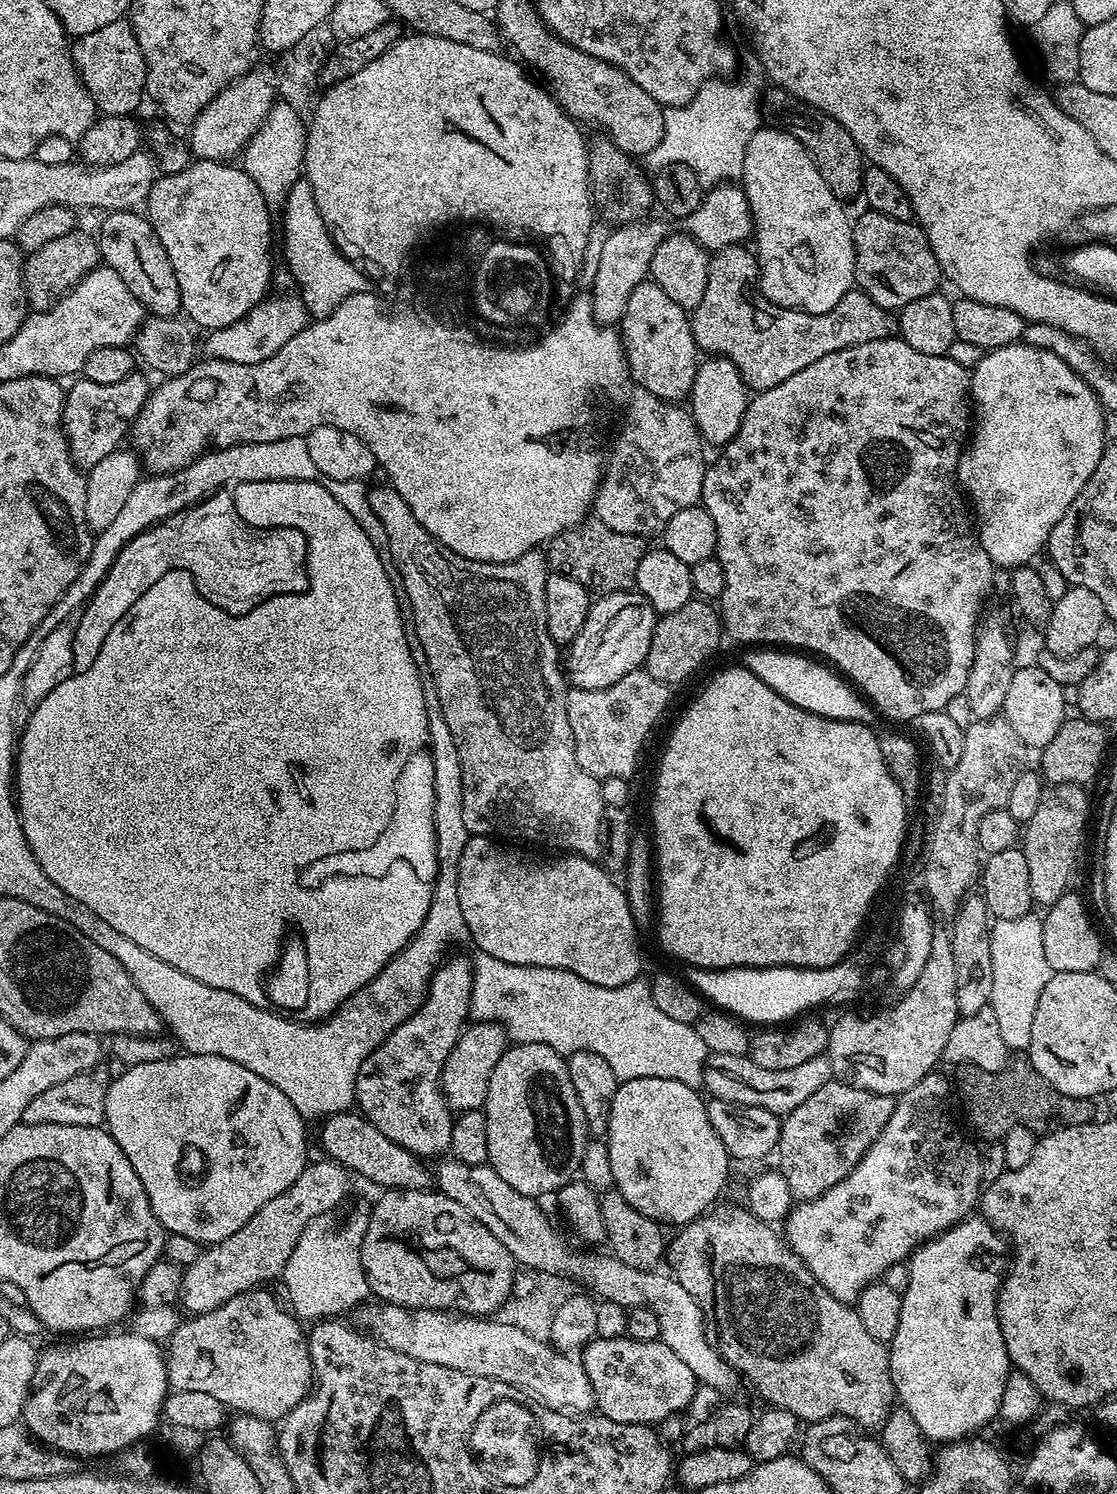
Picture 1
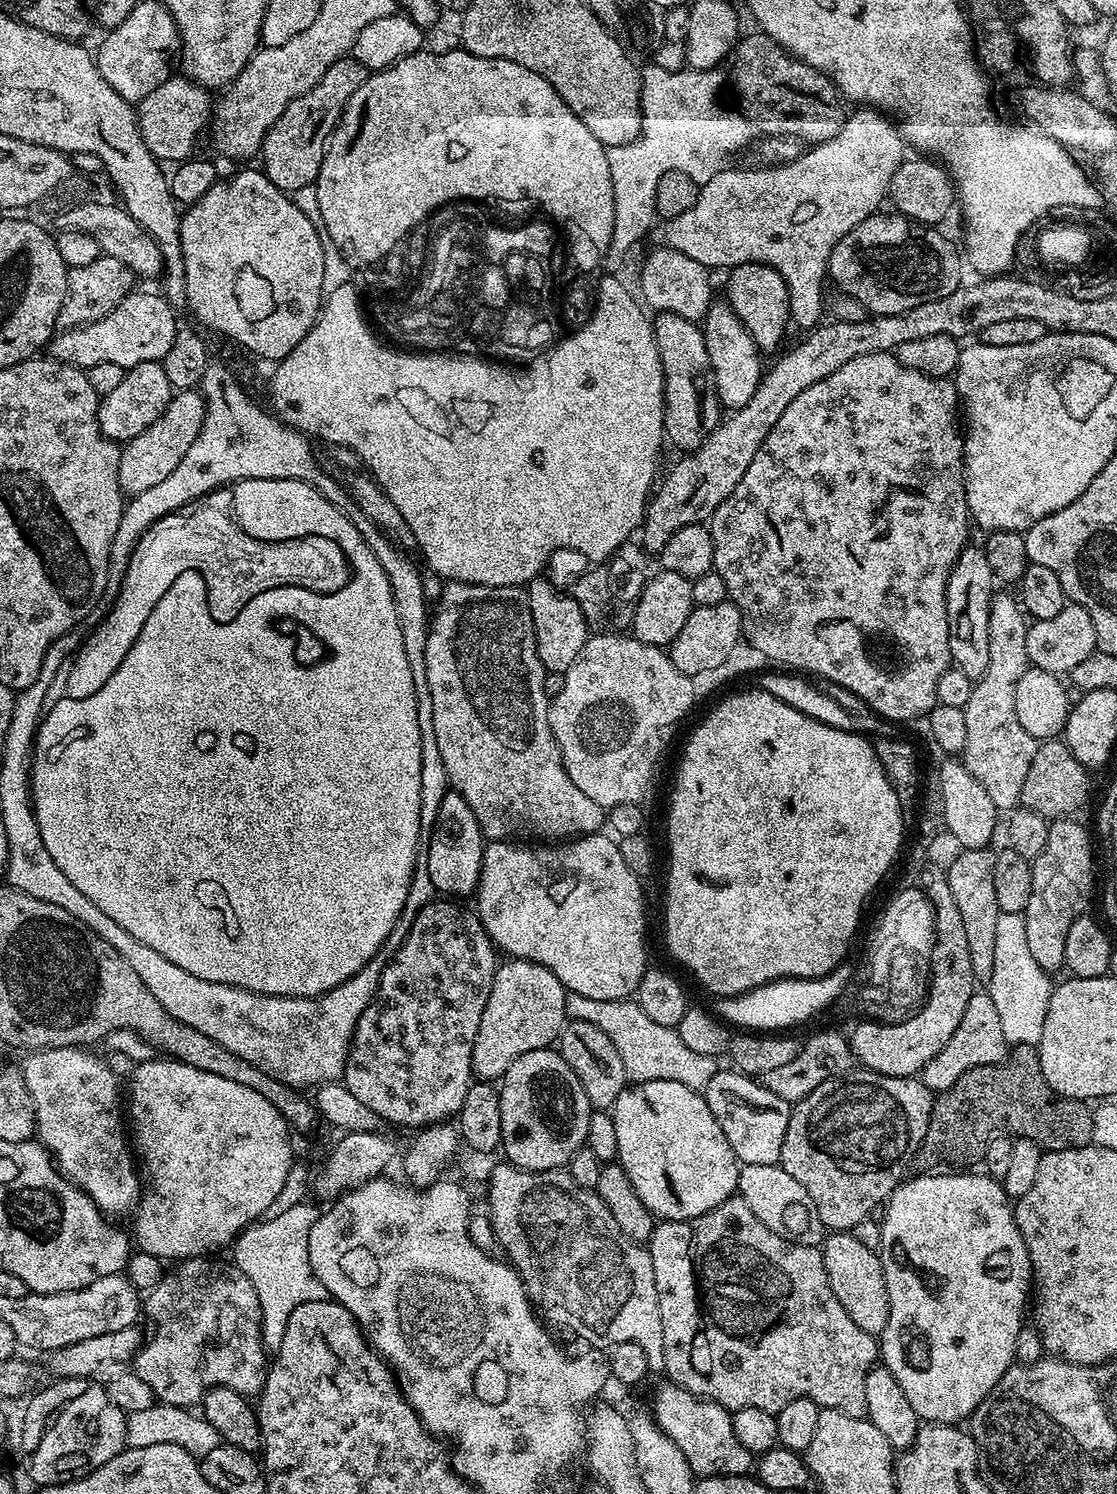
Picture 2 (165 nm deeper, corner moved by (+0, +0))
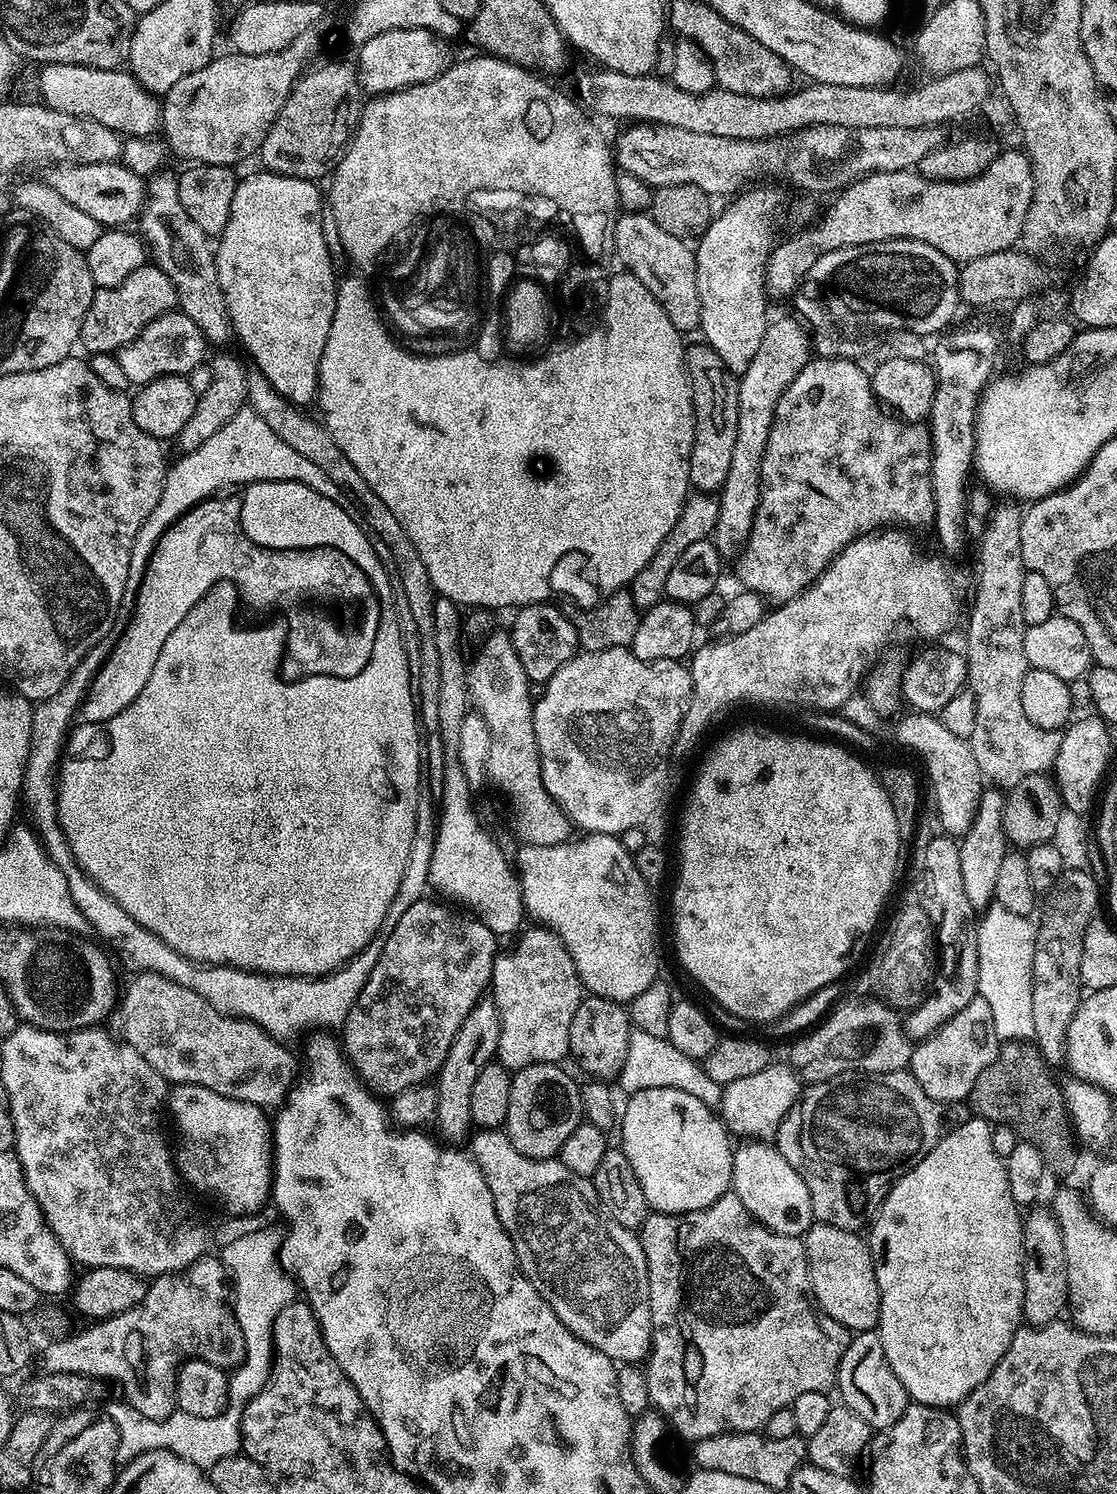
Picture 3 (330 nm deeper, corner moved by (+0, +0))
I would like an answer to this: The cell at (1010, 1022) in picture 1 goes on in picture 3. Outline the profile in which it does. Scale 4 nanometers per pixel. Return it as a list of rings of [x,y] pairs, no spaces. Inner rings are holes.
[[[995,902],[983,909],[976,925],[978,946],[978,995],[986,998],[994,1013],[994,1030],[1001,1042],[1005,1040],[1031,1041],[1034,1037],[1034,946],[1037,925],[1029,917],[1013,914],[1006,906]]]

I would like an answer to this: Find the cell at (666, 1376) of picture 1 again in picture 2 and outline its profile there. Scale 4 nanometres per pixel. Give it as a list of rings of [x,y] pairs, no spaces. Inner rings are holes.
[[[664,1382],[652,1400],[650,1411],[656,1425],[686,1454],[693,1476],[748,1476],[753,1471],[754,1454],[734,1438],[732,1412],[715,1400],[706,1400],[677,1384]]]

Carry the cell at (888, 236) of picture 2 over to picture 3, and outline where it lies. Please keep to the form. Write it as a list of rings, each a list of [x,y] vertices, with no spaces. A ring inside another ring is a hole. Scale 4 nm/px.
[[[883,240],[877,244],[833,248],[820,256],[818,262],[814,262],[805,280],[797,288],[792,302],[799,319],[809,330],[810,343],[819,357],[827,360],[856,360],[866,346],[865,338],[856,334],[856,325],[863,324],[866,312],[874,311],[876,304],[892,311],[880,312],[876,316],[877,322],[886,330],[910,331],[925,338],[943,333],[957,319],[956,307],[961,307],[962,304],[958,264],[957,261],[946,258],[942,250],[934,250],[934,246],[926,246],[926,242],[917,240]]]

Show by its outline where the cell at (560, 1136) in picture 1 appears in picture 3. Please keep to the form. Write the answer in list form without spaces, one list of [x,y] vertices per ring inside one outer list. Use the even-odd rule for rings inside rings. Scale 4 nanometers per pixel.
[[[531,1064],[515,1069],[512,1077],[506,1133],[514,1149],[530,1159],[559,1157],[562,1142],[566,1142],[582,1122],[581,1085],[575,1084],[571,1074],[562,1069],[560,1064]]]

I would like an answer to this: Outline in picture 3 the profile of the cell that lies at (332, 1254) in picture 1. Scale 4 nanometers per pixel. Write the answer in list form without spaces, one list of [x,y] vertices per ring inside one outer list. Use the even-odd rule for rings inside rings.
[[[256,1228],[236,1236],[221,1252],[218,1252],[230,1277],[230,1307],[244,1339],[244,1360],[231,1369],[228,1378],[228,1405],[222,1414],[214,1418],[194,1418],[179,1410],[165,1420],[151,1420],[128,1403],[112,1404],[106,1412],[107,1419],[114,1422],[118,1430],[117,1461],[127,1462],[138,1454],[150,1450],[170,1450],[194,1466],[210,1470],[222,1458],[230,1458],[241,1451],[240,1423],[242,1414],[258,1393],[266,1386],[272,1373],[274,1353],[272,1350],[272,1331],[278,1310],[291,1304],[298,1296],[298,1284],[280,1264],[281,1229]]]

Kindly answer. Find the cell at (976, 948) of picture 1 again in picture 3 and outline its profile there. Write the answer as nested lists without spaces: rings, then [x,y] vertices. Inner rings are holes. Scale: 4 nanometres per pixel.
[[[988,786],[980,793],[978,810],[974,814],[974,822],[970,822],[970,830],[959,837],[960,854],[958,862],[962,865],[962,886],[966,889],[966,898],[970,898],[970,906],[974,910],[983,910],[995,901],[994,885],[998,879],[1002,858],[1010,851],[1008,835],[1004,832],[1005,793],[999,787]]]

